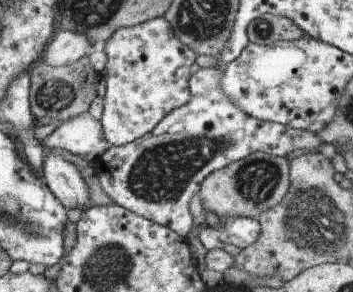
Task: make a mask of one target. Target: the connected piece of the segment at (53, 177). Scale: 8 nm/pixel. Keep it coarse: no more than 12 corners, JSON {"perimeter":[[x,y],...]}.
{"perimeter":[[54,149],[43,176],[66,209],[90,204],[80,171]]}

